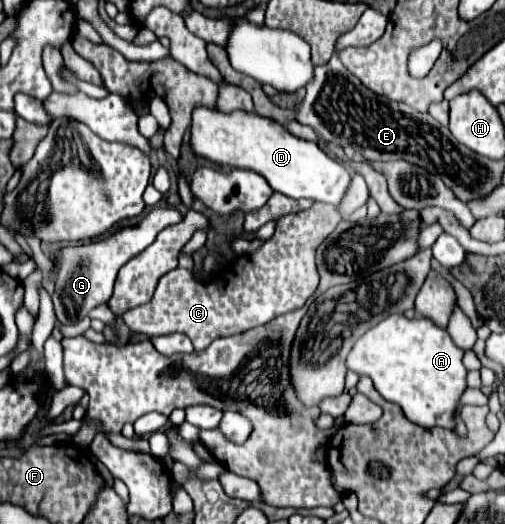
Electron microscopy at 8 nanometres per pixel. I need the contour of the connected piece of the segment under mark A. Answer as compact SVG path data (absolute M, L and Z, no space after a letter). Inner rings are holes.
M389 315L375 327L371 327L357 343L353 345L349 357L347 357L347 367L355 371L357 375L369 375L375 383L375 389L391 403L399 405L405 417L425 429L431 427L443 427L455 431L457 423L455 417L461 407L461 395L467 389L467 369L463 365L463 349L459 349L451 335L445 329L437 329L433 321L425 317L415 317L415 319L405 319L403 315Z

